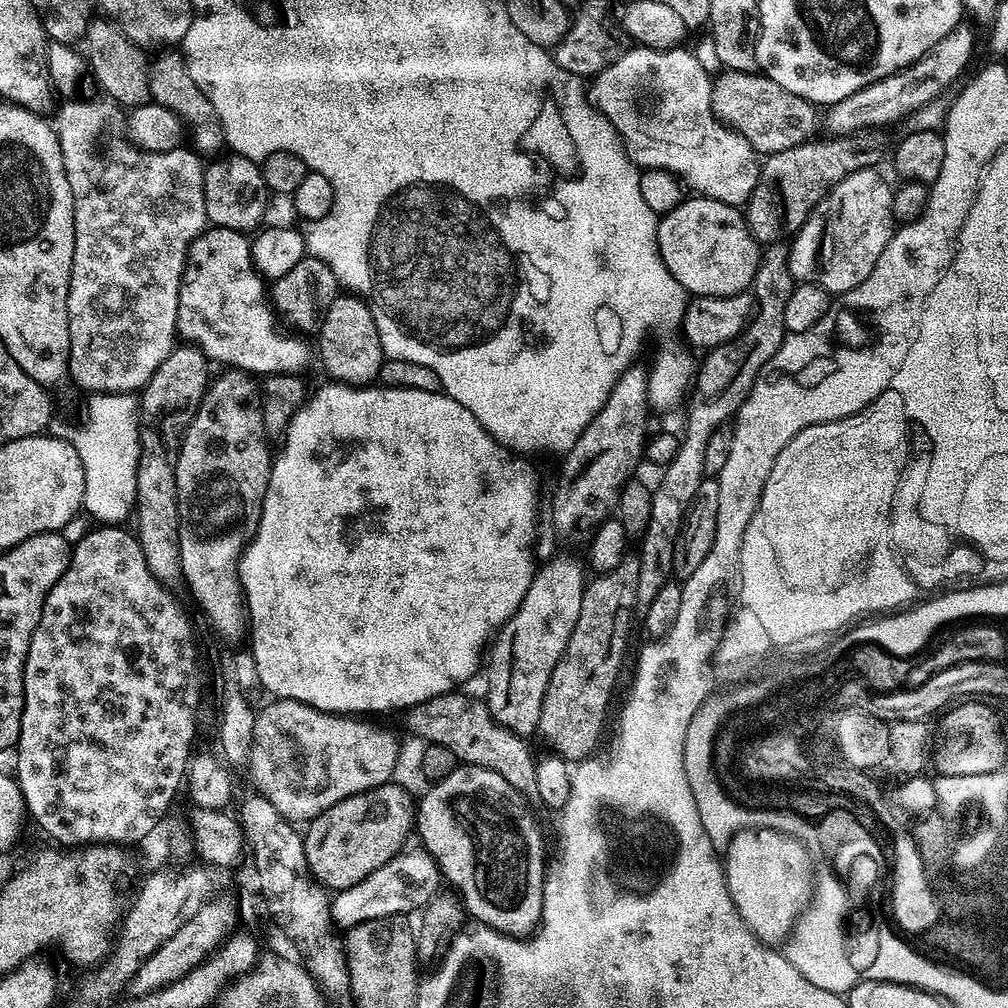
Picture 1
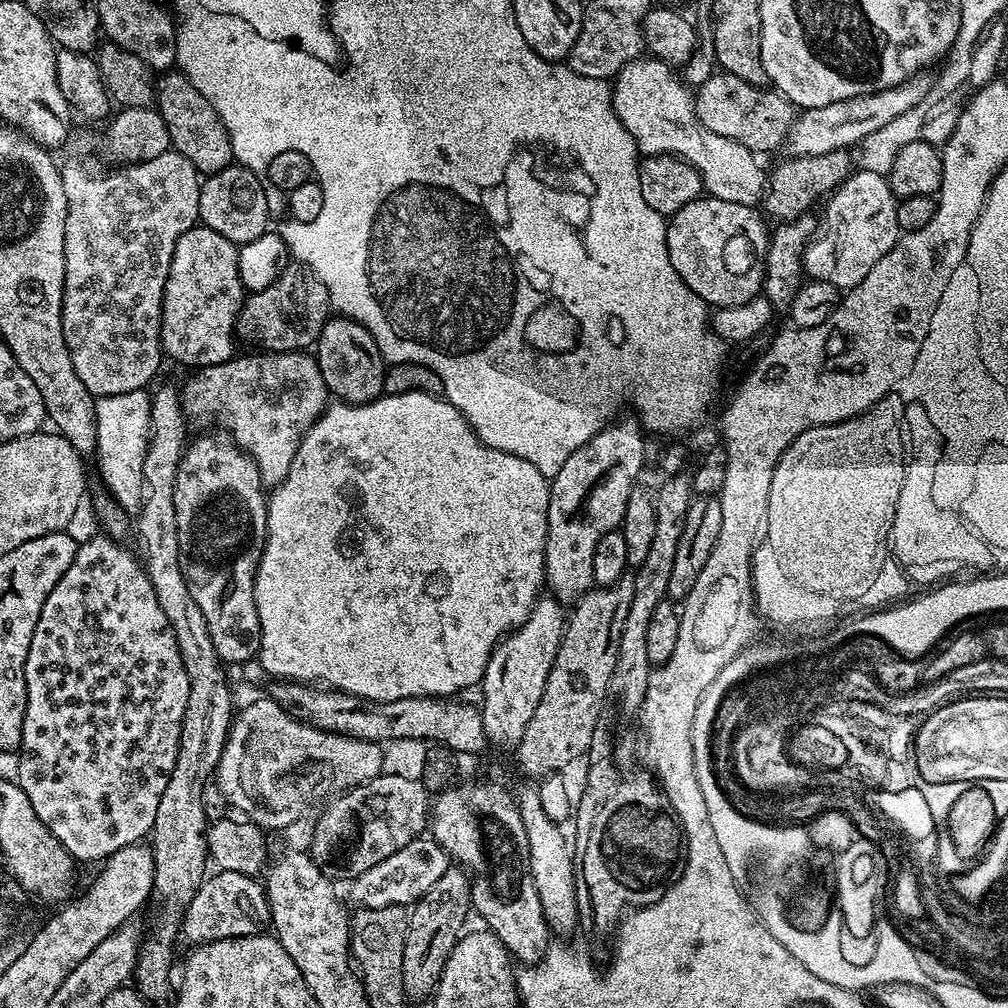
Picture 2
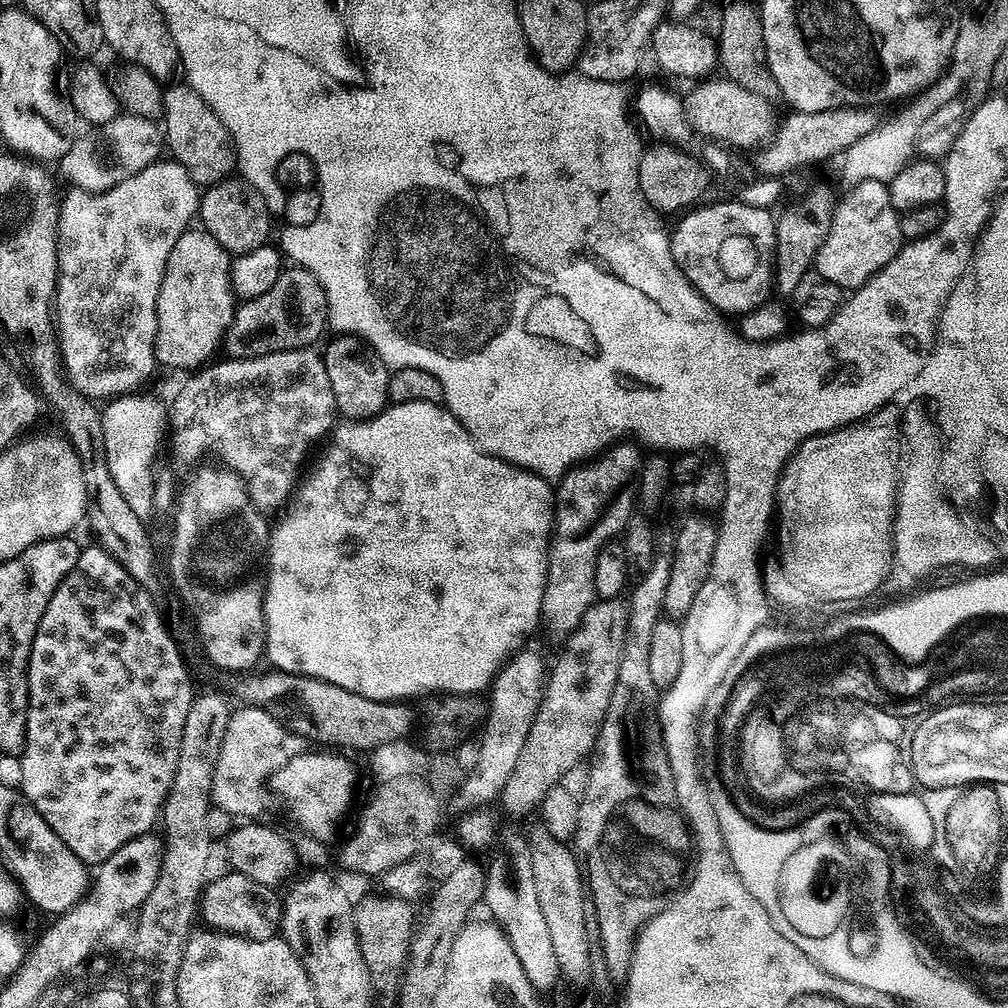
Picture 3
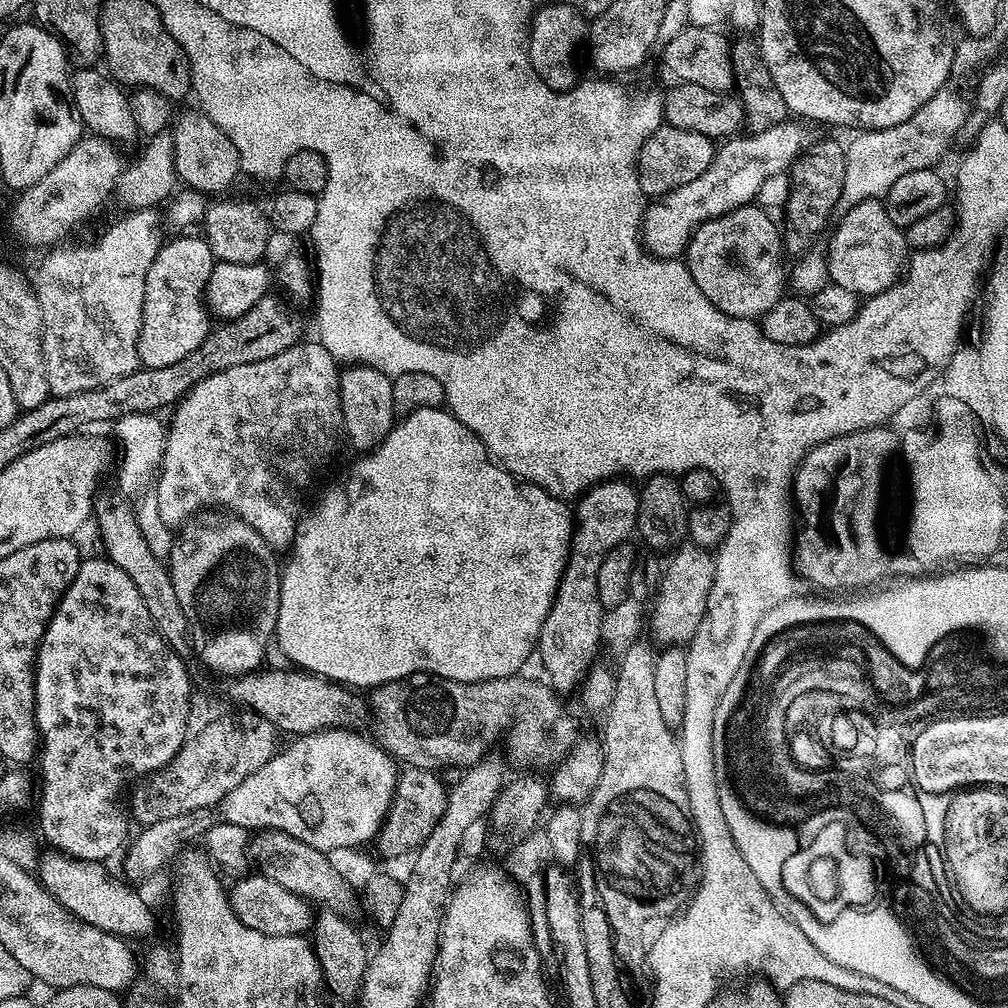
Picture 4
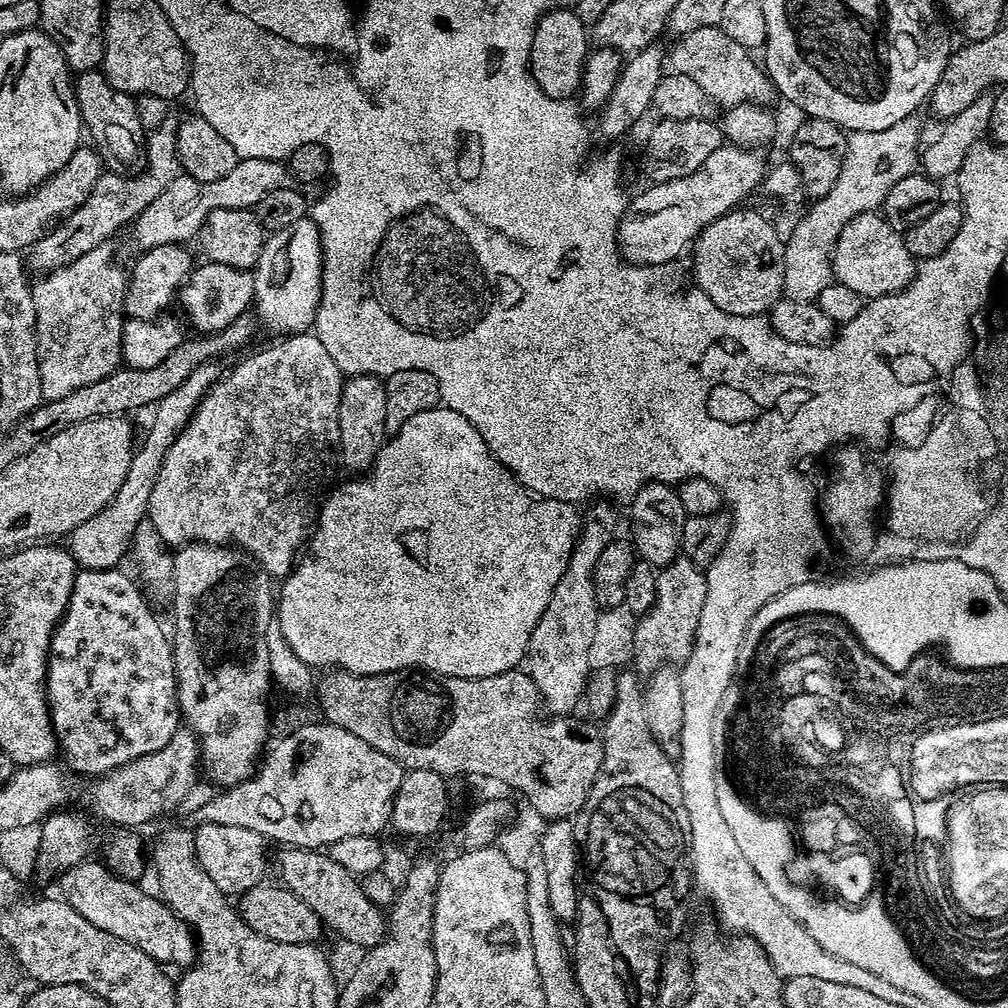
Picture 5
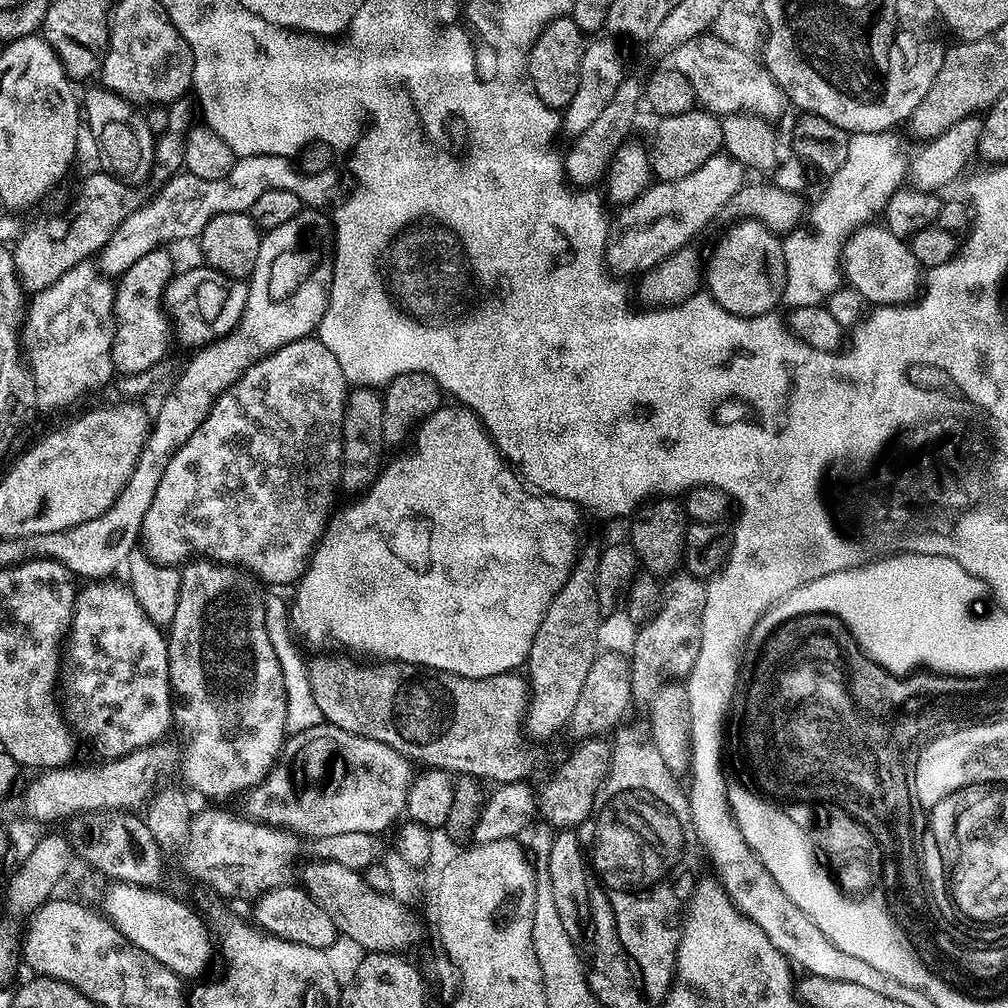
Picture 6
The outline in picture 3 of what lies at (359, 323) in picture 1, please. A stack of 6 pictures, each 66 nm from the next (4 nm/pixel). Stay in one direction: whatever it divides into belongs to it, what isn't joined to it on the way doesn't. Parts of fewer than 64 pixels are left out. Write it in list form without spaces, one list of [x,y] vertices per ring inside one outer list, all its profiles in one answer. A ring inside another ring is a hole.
[[[337,335],[336,340],[322,348],[326,374],[330,374],[330,386],[334,389],[337,413],[345,421],[369,420],[389,407],[388,377],[390,369],[378,358],[373,348],[357,336]]]

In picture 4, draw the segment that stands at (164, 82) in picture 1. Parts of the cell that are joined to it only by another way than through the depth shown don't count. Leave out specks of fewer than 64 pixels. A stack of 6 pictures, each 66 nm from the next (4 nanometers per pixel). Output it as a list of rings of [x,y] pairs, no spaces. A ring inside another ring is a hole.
[[[195,110],[196,112],[184,112],[175,117],[174,123],[171,125],[170,133],[173,138],[174,166],[176,175],[181,185],[187,186],[191,191],[203,192],[205,194],[224,194],[228,187],[236,180],[236,175],[241,175],[240,155],[234,146],[234,142],[230,142],[230,138],[222,131],[214,121],[203,112],[203,110]]]

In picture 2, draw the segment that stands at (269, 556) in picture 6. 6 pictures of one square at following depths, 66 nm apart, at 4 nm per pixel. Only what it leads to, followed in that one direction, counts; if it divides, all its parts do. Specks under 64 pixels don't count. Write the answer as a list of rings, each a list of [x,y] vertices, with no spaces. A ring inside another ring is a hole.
[[[304,350],[256,355],[260,356],[237,355],[224,364],[201,367],[197,371],[200,373],[182,388],[182,408],[189,417],[197,416],[200,420],[216,420],[219,416],[229,416],[232,419],[232,439],[256,463],[261,481],[265,485],[275,486],[286,478],[304,435],[323,416],[330,403],[330,393],[315,355]]]

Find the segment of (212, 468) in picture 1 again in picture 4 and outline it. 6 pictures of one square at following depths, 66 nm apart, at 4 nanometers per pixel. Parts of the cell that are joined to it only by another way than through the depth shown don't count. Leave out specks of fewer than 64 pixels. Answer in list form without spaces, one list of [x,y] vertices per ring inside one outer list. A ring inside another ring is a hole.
[[[228,518],[232,520],[208,520],[205,524],[188,522],[183,525],[184,533],[175,537],[170,557],[170,571],[174,582],[174,594],[178,594],[178,602],[182,606],[182,614],[188,620],[190,629],[190,648],[196,656],[212,672],[217,672],[223,678],[233,676],[245,676],[247,672],[255,672],[265,663],[265,652],[276,630],[276,619],[278,618],[278,602],[280,601],[280,573],[278,560],[274,557],[274,550],[267,542],[257,534],[256,529],[251,528],[245,520],[239,518]]]

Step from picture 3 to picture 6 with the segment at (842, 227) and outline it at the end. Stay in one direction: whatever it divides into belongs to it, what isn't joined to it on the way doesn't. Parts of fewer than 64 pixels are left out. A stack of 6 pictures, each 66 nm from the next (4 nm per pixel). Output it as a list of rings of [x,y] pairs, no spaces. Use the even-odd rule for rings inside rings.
[[[887,226],[860,228],[844,244],[842,276],[872,306],[913,303],[922,288],[922,269],[905,241],[894,238]]]

